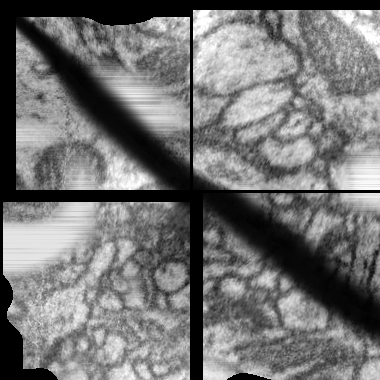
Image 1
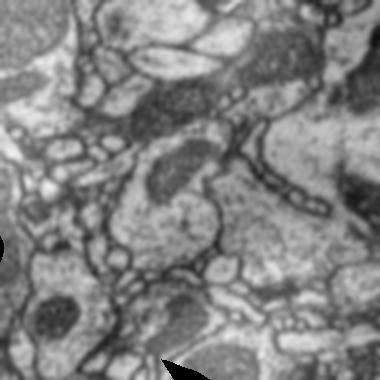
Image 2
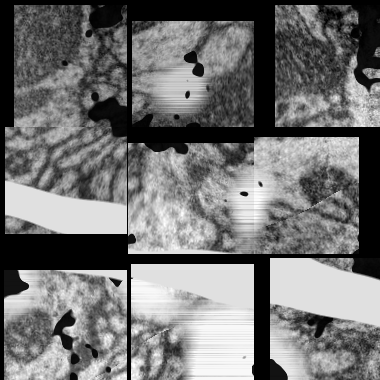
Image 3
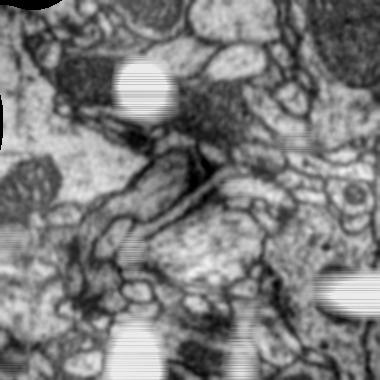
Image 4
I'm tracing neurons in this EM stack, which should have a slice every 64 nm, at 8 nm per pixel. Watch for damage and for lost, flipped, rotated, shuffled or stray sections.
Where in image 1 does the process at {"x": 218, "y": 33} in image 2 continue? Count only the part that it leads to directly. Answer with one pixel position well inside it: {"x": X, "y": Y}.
{"x": 182, "y": 112}

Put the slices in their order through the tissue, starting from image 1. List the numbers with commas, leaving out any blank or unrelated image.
1, 4, 3, 2

